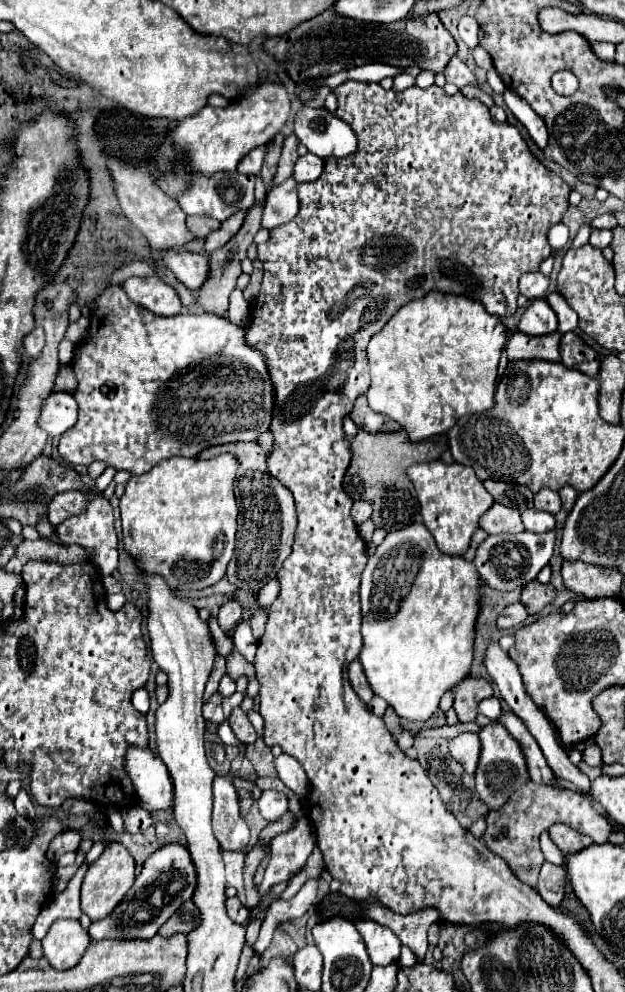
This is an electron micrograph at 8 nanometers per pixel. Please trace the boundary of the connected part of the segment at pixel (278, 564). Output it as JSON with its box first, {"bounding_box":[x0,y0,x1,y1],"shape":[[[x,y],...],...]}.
{"bounding_box":[202,442,296,592],"shape":[[[236,442],[236,444],[222,444],[222,446],[212,446],[202,450],[202,456],[218,456],[218,454],[234,454],[240,462],[238,466],[238,476],[234,482],[234,494],[236,494],[236,502],[240,508],[238,514],[238,538],[236,538],[236,556],[234,560],[228,564],[228,580],[244,590],[254,590],[258,592],[268,580],[276,578],[278,570],[282,568],[284,560],[292,554],[292,544],[294,544],[294,530],[296,530],[296,510],[294,510],[294,498],[290,494],[290,490],[286,486],[282,486],[270,472],[266,466],[266,454],[264,450],[258,446],[258,442]]]}

